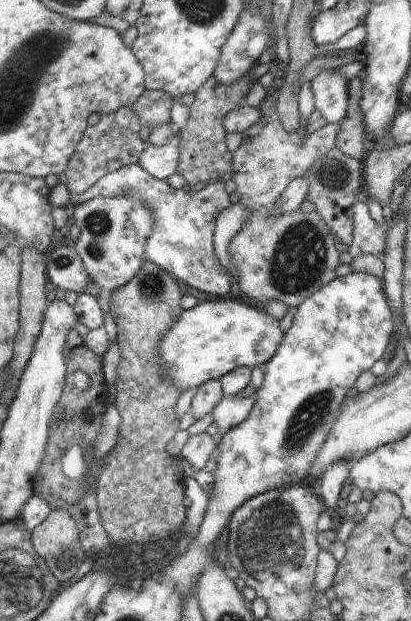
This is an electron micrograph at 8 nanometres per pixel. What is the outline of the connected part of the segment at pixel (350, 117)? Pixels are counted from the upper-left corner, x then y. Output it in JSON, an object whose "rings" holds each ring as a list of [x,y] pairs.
{"rings":[[[363,72],[357,77],[350,79],[347,84],[348,104],[345,117],[340,121],[334,147],[339,148],[346,156],[356,159],[361,164],[367,152],[363,149],[362,117],[358,110],[358,99],[360,98],[361,78]]]}

